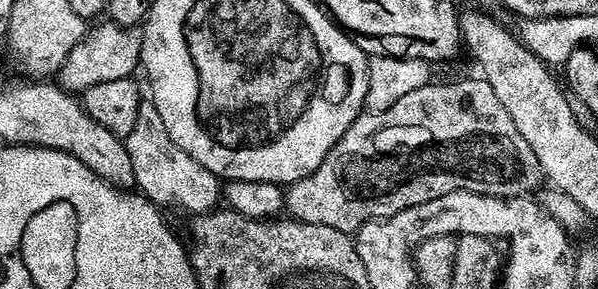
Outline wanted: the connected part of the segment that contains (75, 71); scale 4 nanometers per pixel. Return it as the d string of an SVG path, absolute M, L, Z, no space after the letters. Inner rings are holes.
M110 20L92 25L83 39L65 56L65 62L57 71L58 85L64 90L82 92L105 80L130 78L141 66L143 31L139 26L119 26ZM99 25L100 26L95 26Z

